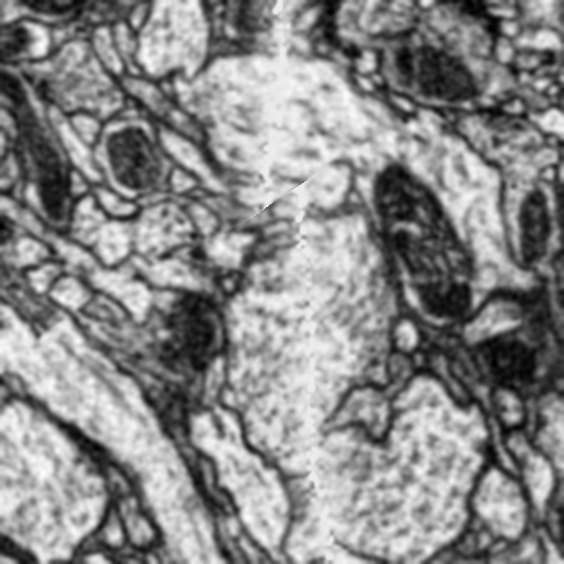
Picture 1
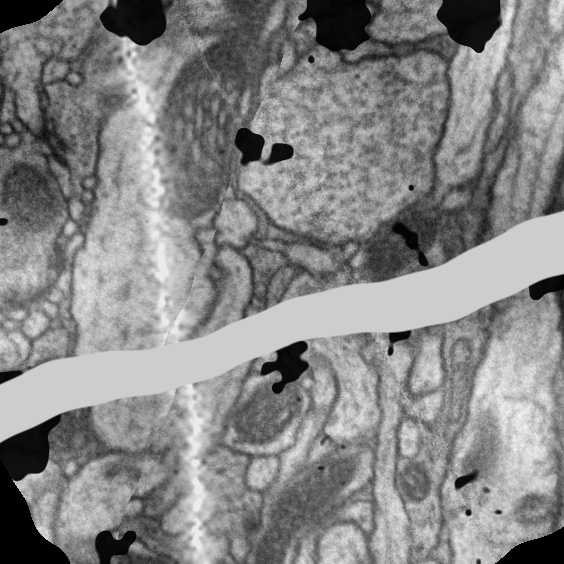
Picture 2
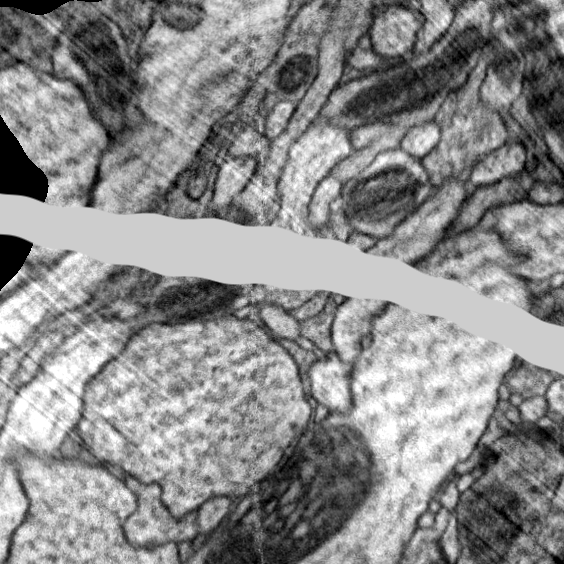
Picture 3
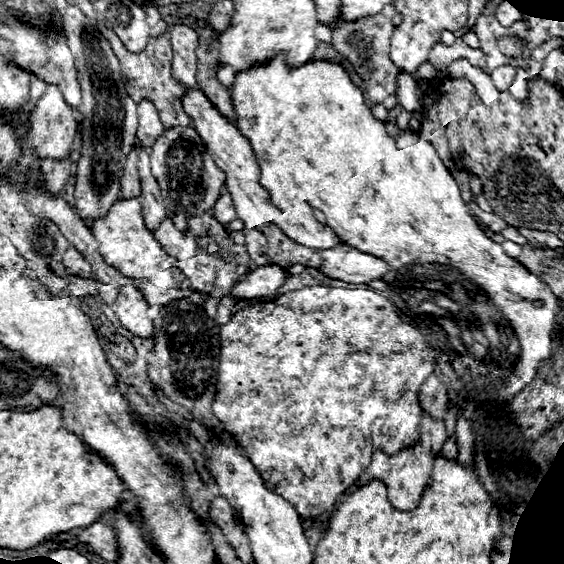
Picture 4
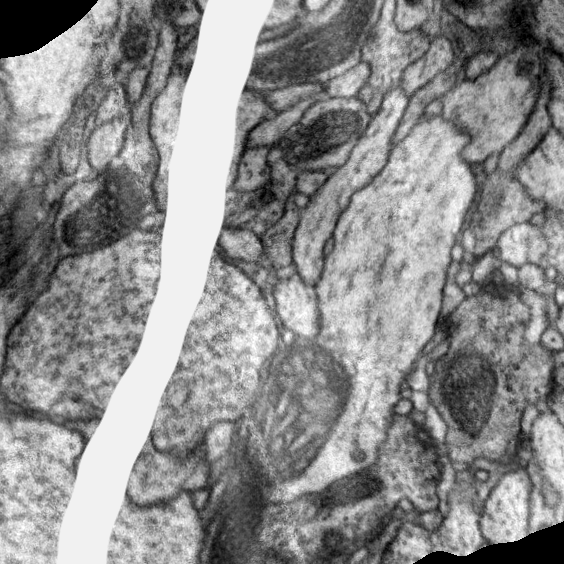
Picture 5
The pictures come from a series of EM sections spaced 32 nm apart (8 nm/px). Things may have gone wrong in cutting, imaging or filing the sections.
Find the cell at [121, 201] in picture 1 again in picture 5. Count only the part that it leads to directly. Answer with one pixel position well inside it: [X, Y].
[254, 176]

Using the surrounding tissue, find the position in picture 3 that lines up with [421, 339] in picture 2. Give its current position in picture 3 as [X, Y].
[226, 210]

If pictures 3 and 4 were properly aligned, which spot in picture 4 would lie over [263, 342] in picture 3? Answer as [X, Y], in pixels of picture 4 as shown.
[270, 307]

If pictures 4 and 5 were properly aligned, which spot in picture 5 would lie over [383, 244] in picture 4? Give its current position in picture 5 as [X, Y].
[334, 321]

